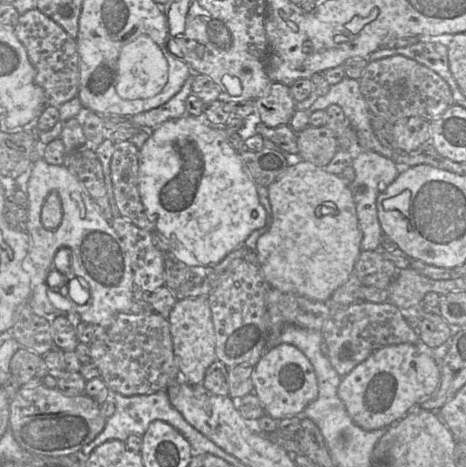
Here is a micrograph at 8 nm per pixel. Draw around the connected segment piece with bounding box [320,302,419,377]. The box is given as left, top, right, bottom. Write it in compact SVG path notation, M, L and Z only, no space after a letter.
M356 302L345 310L336 312L324 323L320 332L328 347L328 359L341 377L379 348L419 343L417 331L407 324L401 311L390 302Z

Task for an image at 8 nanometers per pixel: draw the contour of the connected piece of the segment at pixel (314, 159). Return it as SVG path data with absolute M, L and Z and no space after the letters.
M307 126L296 134L298 157L324 168L339 150L334 133L326 126Z

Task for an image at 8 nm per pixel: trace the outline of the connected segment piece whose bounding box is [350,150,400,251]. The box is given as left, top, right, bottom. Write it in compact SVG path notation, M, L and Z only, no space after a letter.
M370 150L356 151L351 166L355 171L355 178L350 183L350 190L362 232L361 250L374 251L380 247L380 238L383 234L378 219L376 200L379 194L395 180L400 168L391 159Z

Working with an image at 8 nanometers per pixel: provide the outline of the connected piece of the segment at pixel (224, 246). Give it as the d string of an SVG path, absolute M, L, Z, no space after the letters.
M183 115L180 118L170 119L155 129L150 130L149 138L141 149L139 149L139 171L138 189L141 202L146 210L146 214L154 225L154 231L158 231L168 243L180 242L199 261L198 266L214 265L222 261L231 251L244 244L248 236L255 230L266 225L266 210L261 205L257 185L245 172L239 153L232 147L228 135L223 130L211 128L190 115Z

